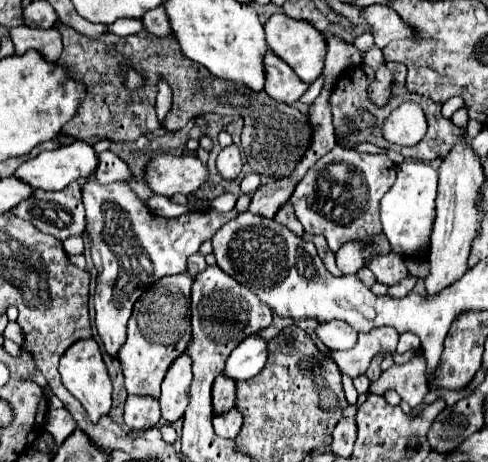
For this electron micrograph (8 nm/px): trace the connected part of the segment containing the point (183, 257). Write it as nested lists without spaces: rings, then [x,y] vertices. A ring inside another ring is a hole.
[[[89,178],[83,186],[83,204],[87,212],[87,236],[91,244],[91,258],[97,268],[95,290],[95,324],[103,340],[105,350],[117,356],[127,334],[127,320],[131,316],[137,298],[151,288],[157,280],[187,270],[187,258],[199,250],[205,240],[231,218],[237,218],[237,208],[229,212],[217,212],[215,208],[197,210],[179,218],[165,218],[151,212],[127,184],[101,186]],[[109,208],[109,222],[107,222]]]

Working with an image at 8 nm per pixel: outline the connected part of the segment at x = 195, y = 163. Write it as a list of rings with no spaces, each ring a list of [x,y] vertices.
[[[163,154],[149,162],[147,182],[155,194],[193,194],[209,180],[209,168],[195,154],[171,156]]]

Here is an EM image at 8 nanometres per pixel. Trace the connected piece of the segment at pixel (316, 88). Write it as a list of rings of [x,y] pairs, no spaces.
[[[321,74],[318,79],[309,86],[307,92],[303,94],[300,101],[305,104],[311,104],[319,96],[324,85],[324,77]]]

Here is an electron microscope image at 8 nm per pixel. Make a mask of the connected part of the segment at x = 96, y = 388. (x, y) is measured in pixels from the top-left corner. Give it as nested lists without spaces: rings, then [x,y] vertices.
[[[89,338],[89,340],[81,340],[75,342],[61,358],[59,364],[59,374],[63,378],[63,386],[83,404],[83,408],[89,414],[91,422],[97,422],[101,416],[105,416],[111,410],[111,396],[113,396],[113,382],[109,378],[107,366],[103,362],[99,344]]]

